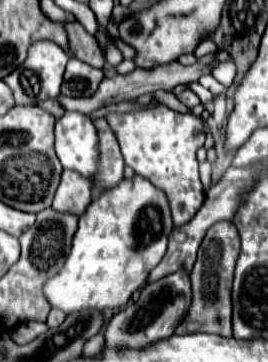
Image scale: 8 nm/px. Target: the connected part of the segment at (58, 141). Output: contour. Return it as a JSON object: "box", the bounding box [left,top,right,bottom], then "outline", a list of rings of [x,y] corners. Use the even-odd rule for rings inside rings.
{"box":[55,111,97,177],"outline":[[[67,111],[55,123],[55,153],[65,169],[91,177],[97,169],[97,129],[91,117]]]}

